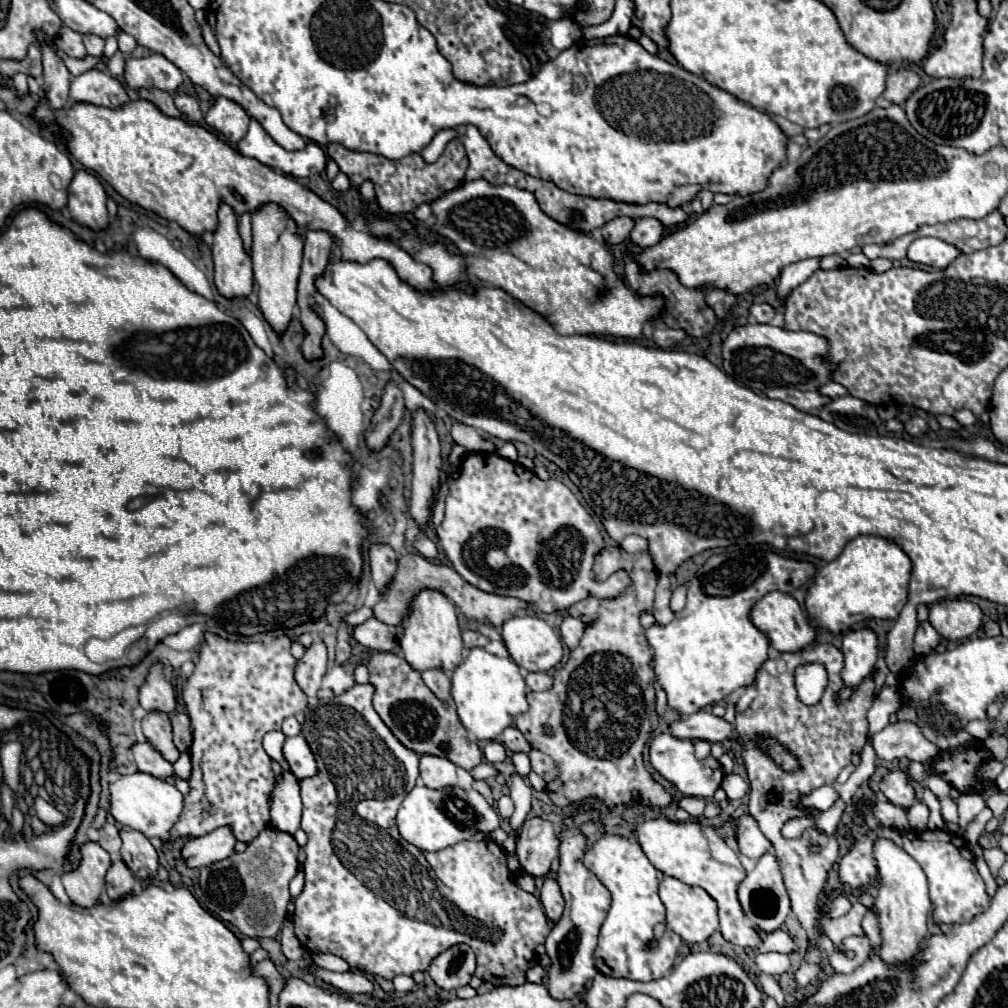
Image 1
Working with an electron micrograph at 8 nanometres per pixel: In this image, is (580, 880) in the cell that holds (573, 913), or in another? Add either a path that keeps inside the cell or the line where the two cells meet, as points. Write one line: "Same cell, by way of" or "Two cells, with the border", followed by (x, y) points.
Same cell, by way of (575, 911)

